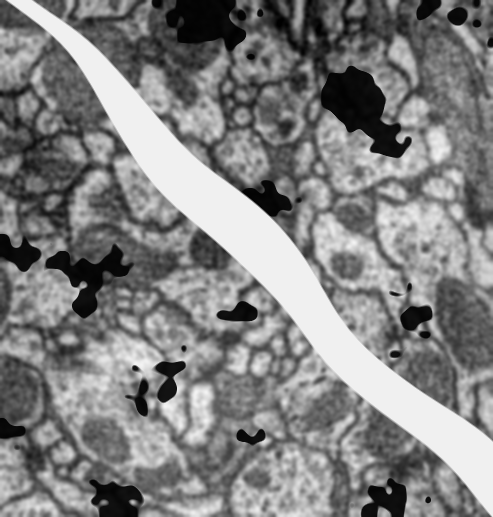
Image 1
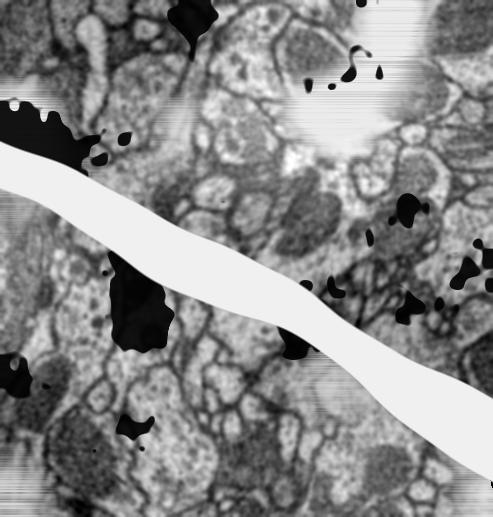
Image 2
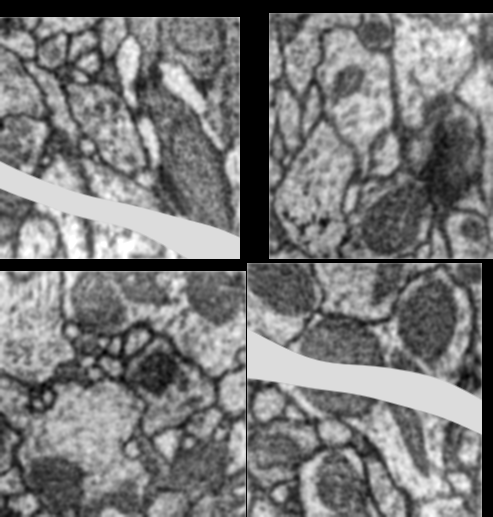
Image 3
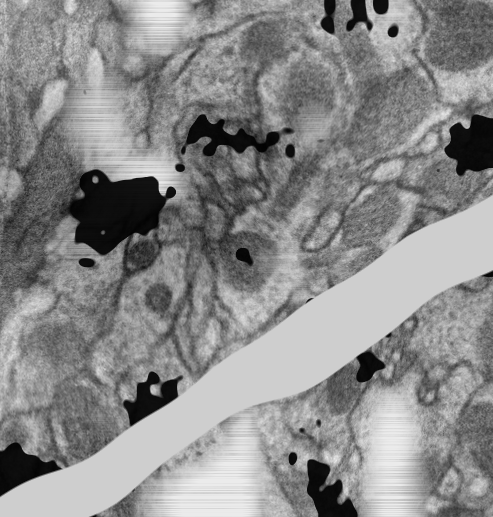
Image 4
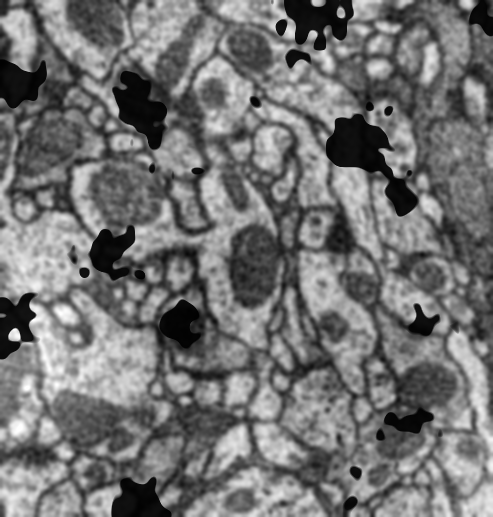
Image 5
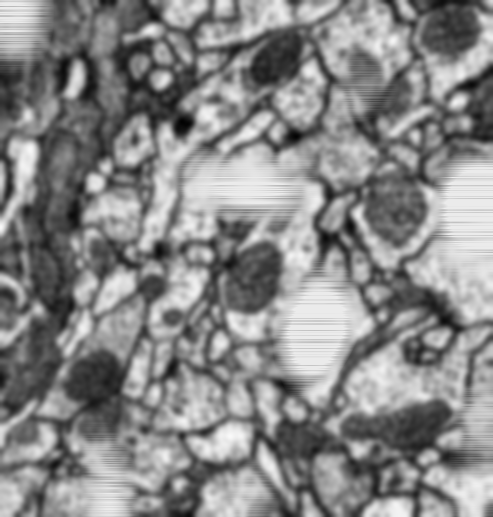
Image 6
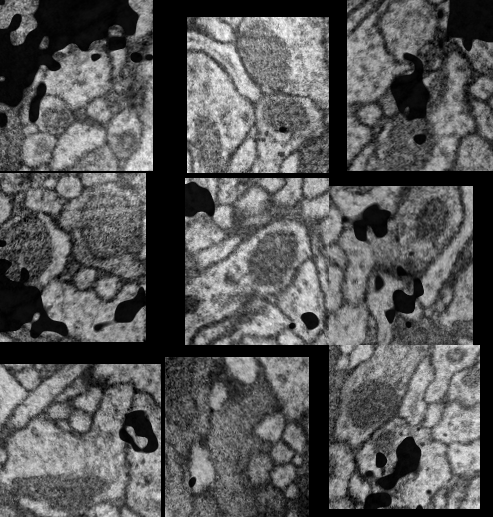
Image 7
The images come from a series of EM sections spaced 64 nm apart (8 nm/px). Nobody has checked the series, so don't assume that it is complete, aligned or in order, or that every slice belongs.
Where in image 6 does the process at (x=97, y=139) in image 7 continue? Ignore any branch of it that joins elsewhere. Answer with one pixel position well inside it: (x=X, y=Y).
(x=124, y=281)

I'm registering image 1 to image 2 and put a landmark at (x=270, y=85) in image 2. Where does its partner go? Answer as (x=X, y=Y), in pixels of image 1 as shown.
(x=242, y=64)

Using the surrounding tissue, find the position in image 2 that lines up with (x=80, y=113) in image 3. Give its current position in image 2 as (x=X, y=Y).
(x=167, y=89)

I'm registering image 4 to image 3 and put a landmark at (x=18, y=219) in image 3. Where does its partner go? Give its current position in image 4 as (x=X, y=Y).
(x=199, y=183)

